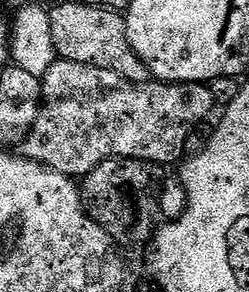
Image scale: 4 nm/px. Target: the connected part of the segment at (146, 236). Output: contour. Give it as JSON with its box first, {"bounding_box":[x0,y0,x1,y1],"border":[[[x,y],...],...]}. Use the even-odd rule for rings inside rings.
{"bounding_box":[81,157,164,246],"border":[[[111,157],[98,165],[92,173],[87,174],[81,181],[83,206],[97,224],[111,237],[112,242],[123,245],[146,246],[156,232],[155,212],[159,209],[159,192],[163,189],[164,166],[153,161],[138,161],[128,157]]]}

